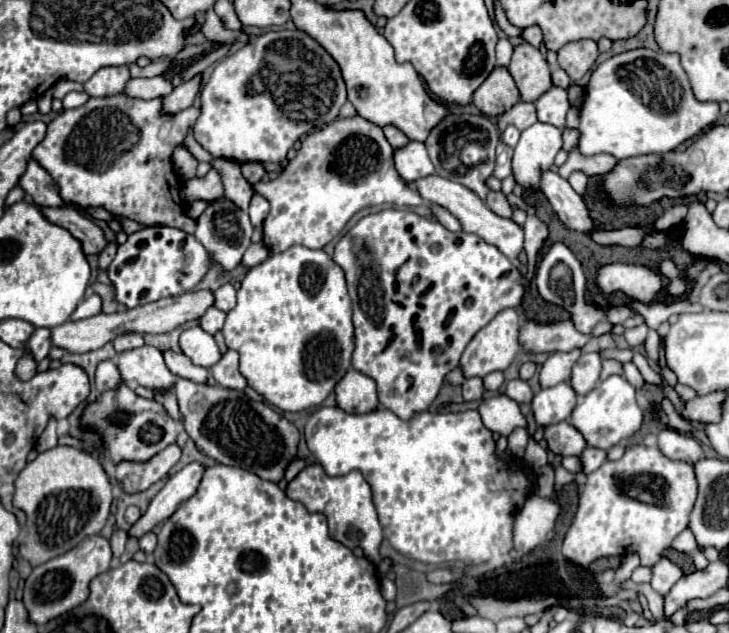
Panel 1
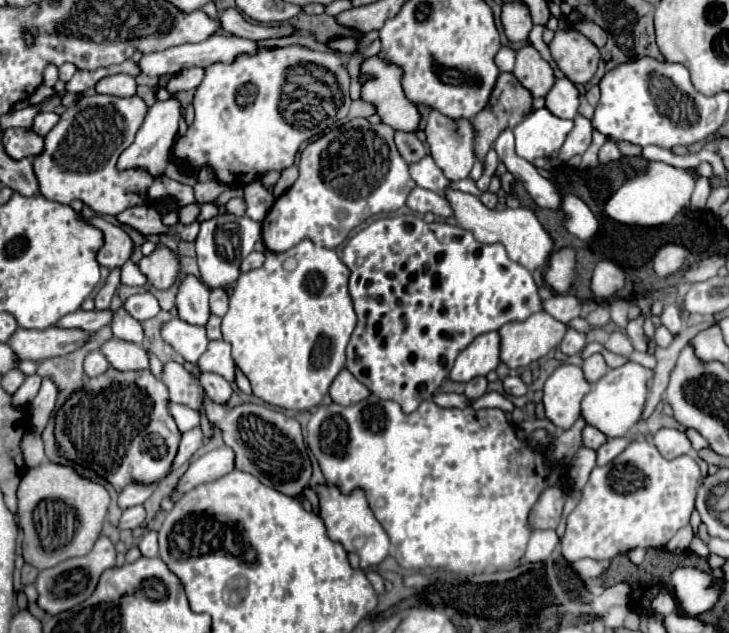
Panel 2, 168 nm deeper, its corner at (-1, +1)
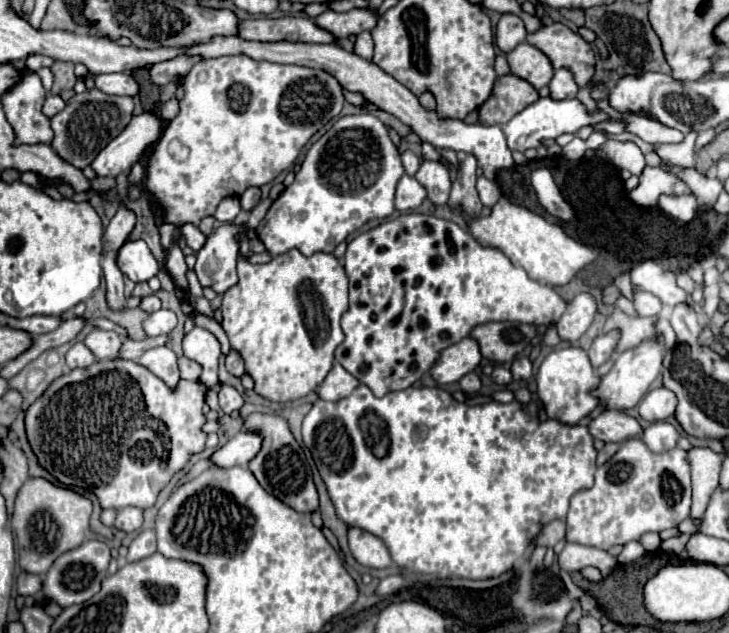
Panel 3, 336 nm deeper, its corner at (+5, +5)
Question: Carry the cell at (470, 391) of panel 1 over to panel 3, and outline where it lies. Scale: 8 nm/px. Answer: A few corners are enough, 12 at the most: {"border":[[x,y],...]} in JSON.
{"border":[[474,372],[460,378],[466,394],[480,390],[480,378]]}

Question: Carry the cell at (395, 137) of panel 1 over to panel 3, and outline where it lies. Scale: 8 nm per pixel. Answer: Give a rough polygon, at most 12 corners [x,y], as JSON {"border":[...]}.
{"border":[[412,152],[402,154],[402,164],[408,176],[418,172],[420,160]]}

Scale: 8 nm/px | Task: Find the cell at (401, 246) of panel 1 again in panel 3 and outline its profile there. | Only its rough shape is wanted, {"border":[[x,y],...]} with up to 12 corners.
{"border":[[458,224],[348,244],[334,358],[376,396],[478,324],[564,300]]}

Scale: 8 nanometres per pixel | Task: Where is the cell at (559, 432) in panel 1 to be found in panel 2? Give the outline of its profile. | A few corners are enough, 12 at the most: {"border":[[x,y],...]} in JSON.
{"border":[[584,426],[582,442],[598,450],[606,442],[594,426]]}

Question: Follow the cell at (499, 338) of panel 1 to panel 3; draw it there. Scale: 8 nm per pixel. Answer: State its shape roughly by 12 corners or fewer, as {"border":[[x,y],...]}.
{"border":[[464,338],[444,348],[430,368],[442,386],[480,364],[478,342]]}

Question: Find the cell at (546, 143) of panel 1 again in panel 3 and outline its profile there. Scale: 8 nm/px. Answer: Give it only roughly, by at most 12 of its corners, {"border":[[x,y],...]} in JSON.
{"border":[[540,98],[504,128],[510,150],[596,124],[578,98]]}

